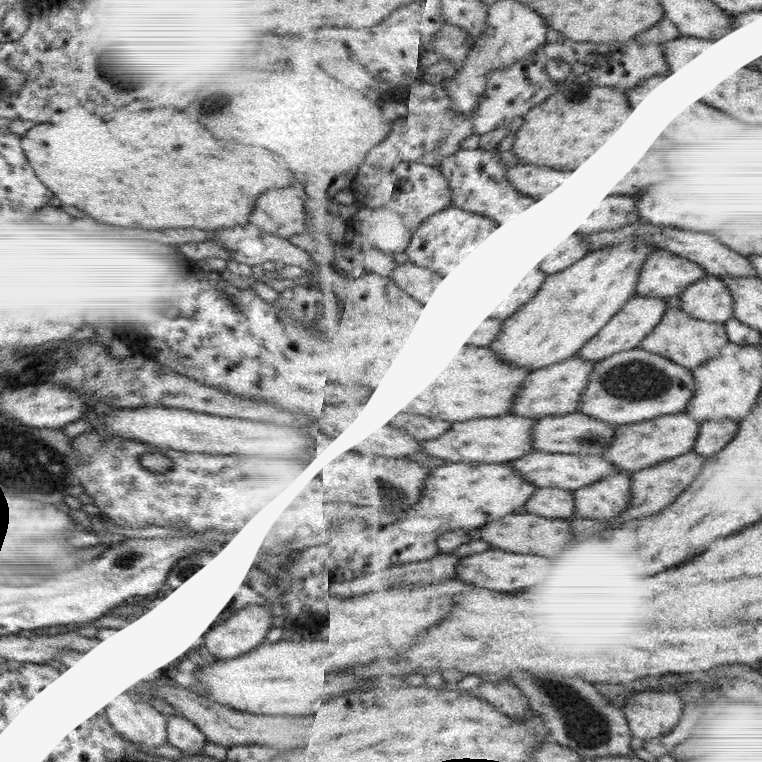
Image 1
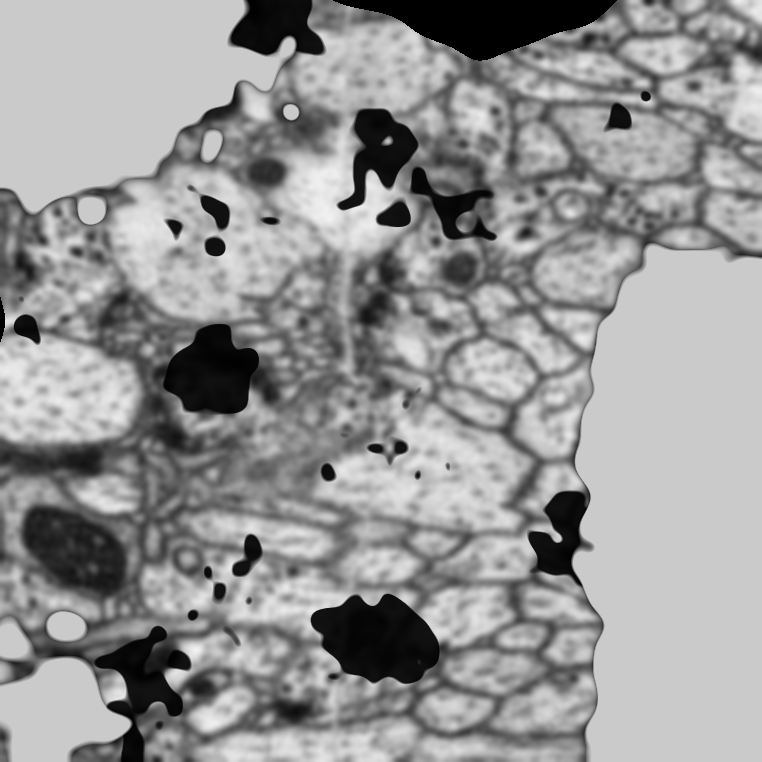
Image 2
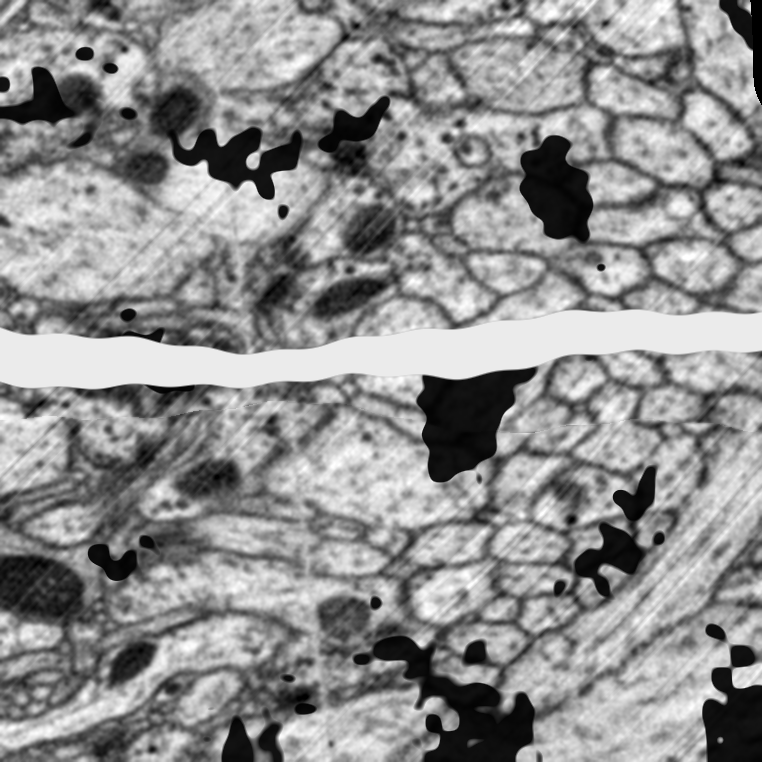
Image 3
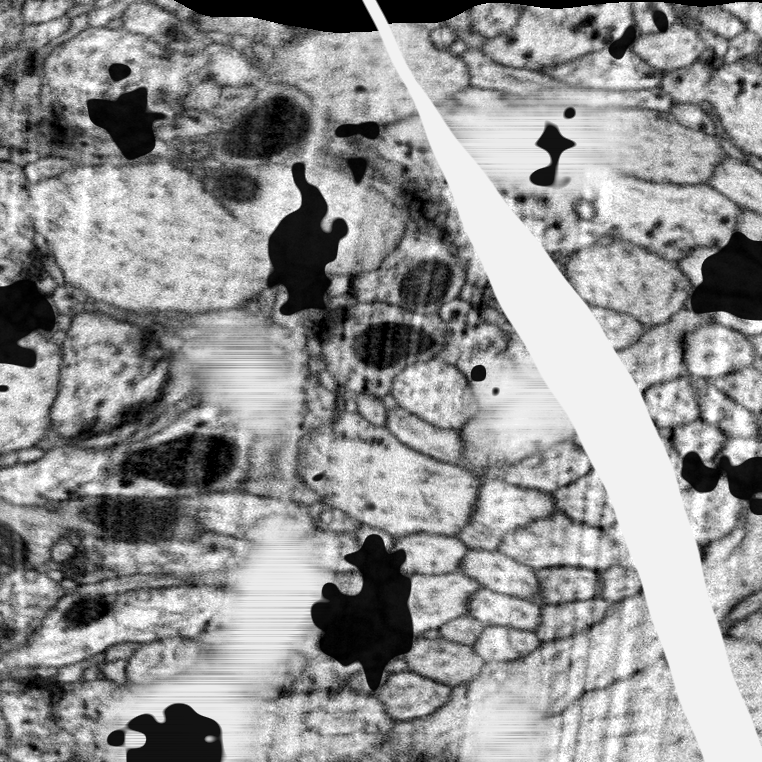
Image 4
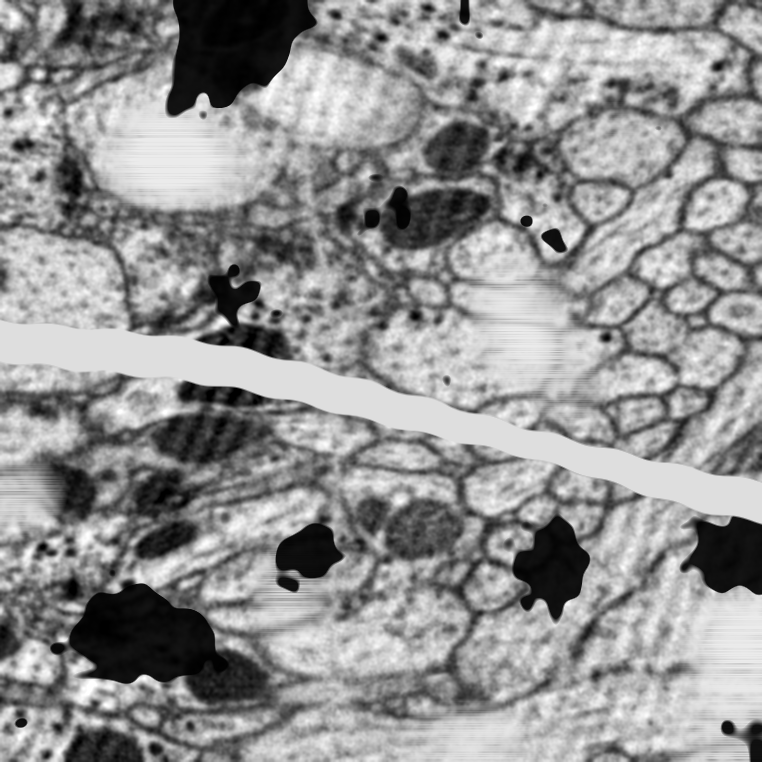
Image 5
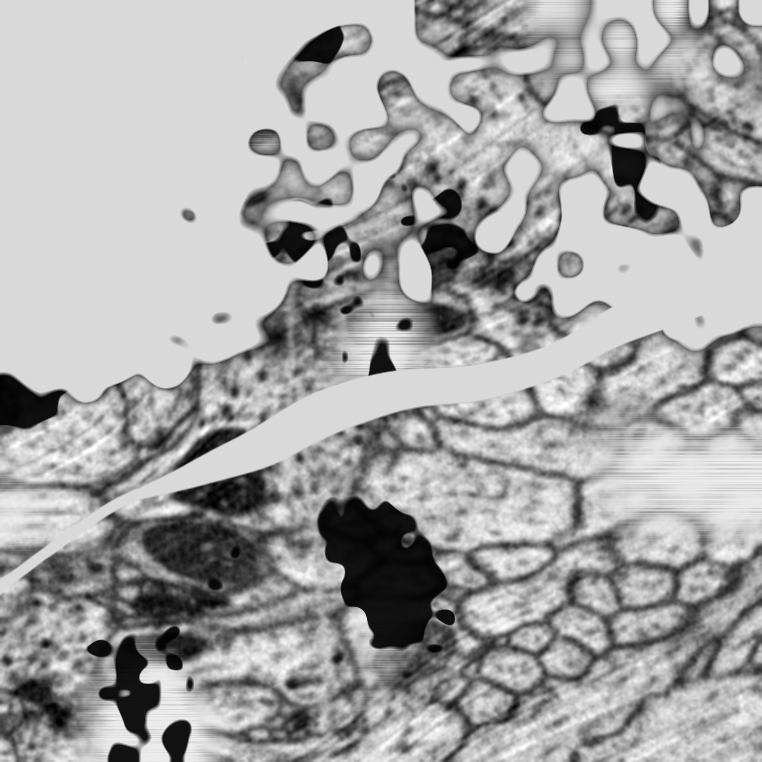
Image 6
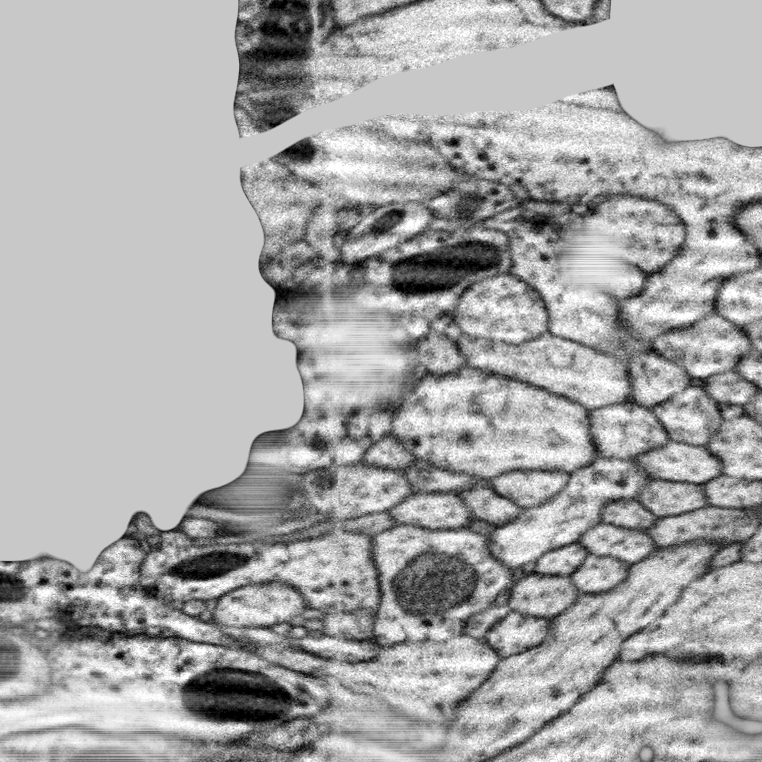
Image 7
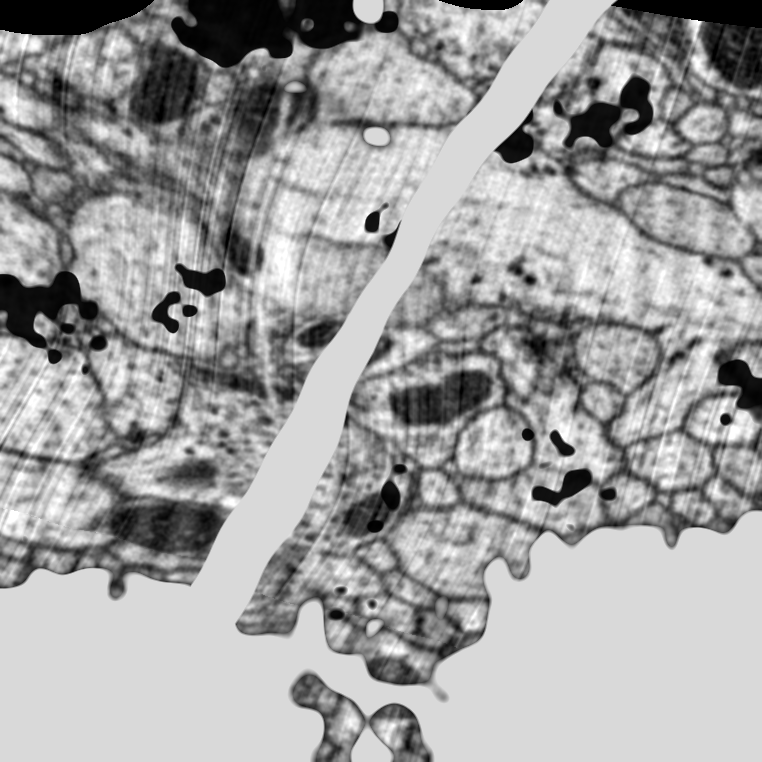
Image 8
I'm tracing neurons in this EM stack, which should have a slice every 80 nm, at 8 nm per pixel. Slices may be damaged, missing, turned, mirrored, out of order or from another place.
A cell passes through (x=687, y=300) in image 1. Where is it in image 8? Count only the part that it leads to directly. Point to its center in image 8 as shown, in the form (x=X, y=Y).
(x=694, y=506)

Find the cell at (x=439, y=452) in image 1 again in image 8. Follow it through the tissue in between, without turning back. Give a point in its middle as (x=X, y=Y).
(x=477, y=618)

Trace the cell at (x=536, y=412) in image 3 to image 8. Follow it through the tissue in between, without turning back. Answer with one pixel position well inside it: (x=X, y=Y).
(x=624, y=496)

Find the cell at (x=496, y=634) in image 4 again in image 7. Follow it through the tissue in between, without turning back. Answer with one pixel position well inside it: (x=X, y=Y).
(x=599, y=574)

